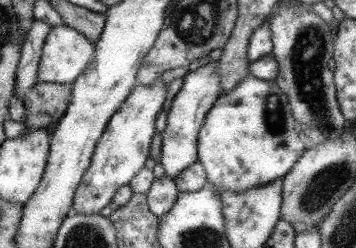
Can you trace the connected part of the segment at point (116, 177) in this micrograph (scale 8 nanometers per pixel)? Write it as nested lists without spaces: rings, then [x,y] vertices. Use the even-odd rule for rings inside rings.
[[[158,77],[151,86],[138,85],[131,91],[130,98],[119,107],[118,113],[110,119],[105,133],[99,138],[93,161],[78,187],[74,197],[72,213],[79,215],[99,214],[103,207],[112,203],[120,187],[130,185],[139,171],[145,168],[149,158],[151,142],[155,133],[155,117],[163,109],[165,89]]]

